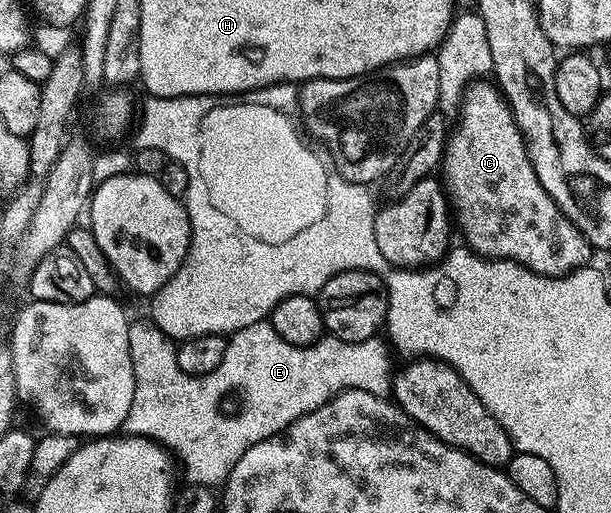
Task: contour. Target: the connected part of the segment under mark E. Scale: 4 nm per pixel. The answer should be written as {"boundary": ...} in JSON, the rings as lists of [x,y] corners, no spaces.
{"boundary":[[[132,319],[127,330],[135,385],[133,406],[129,406],[123,428],[132,436],[146,436],[168,450],[173,449],[173,452],[175,439],[179,436],[179,445],[176,446],[174,455],[177,460],[179,455],[179,460],[187,471],[186,479],[192,484],[222,485],[233,466],[237,466],[241,454],[249,450],[249,446],[257,446],[257,442],[285,431],[297,418],[317,410],[338,392],[352,388],[384,398],[390,397],[393,392],[392,353],[388,345],[382,339],[379,341],[379,338],[350,344],[328,335],[307,348],[294,348],[280,338],[277,330],[273,330],[267,320],[262,320],[230,333],[225,346],[225,358],[221,358],[221,366],[217,366],[217,370],[204,376],[190,376],[181,370],[181,366],[177,366],[176,345],[171,337],[164,334],[156,324],[152,324],[150,319]]]}

